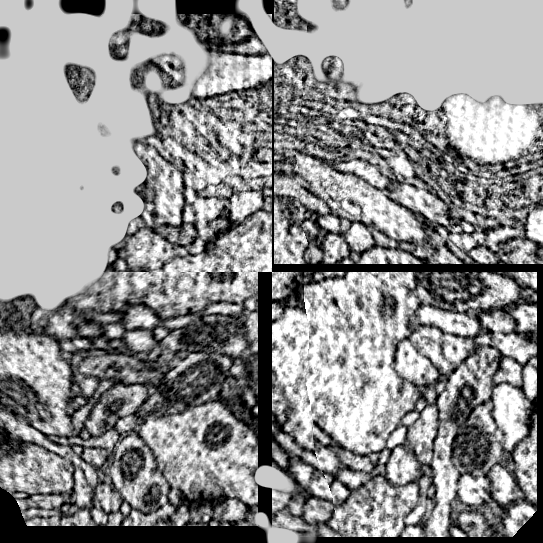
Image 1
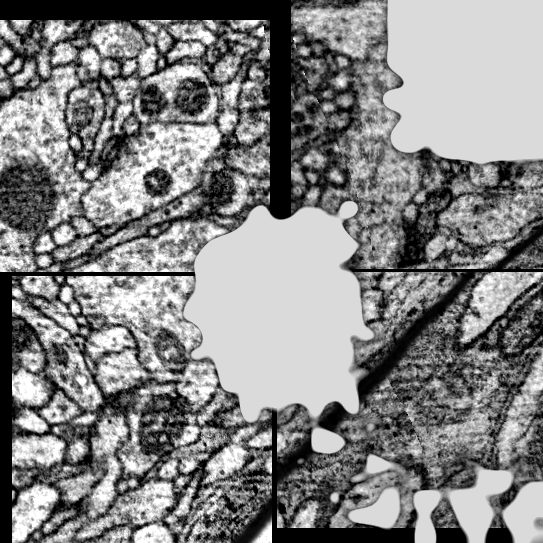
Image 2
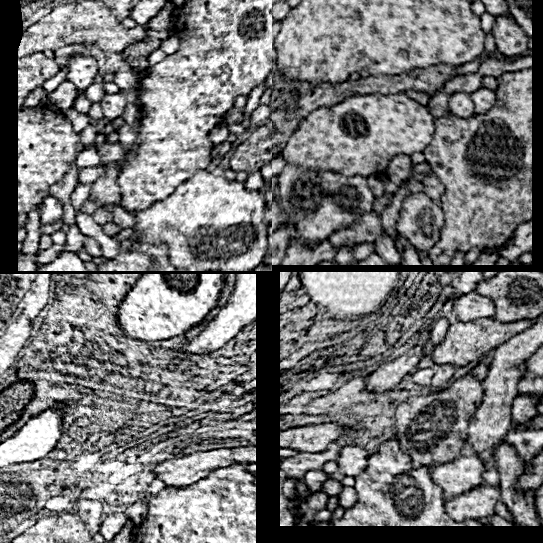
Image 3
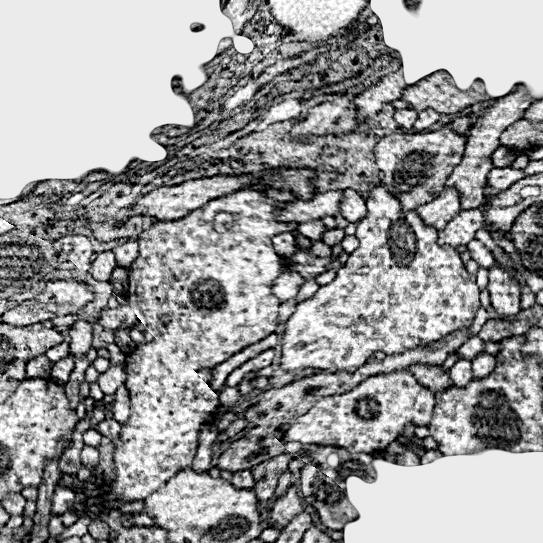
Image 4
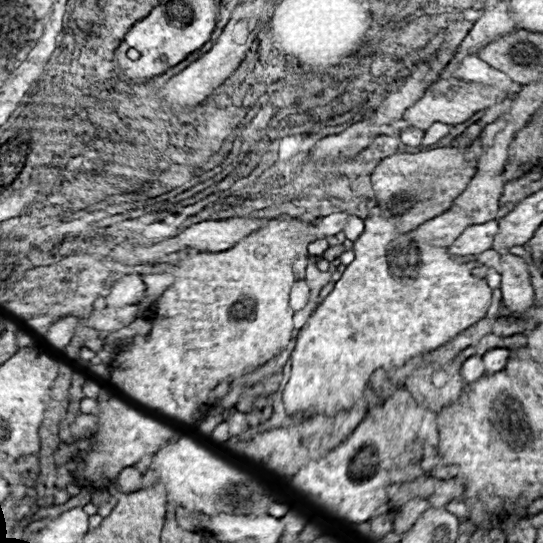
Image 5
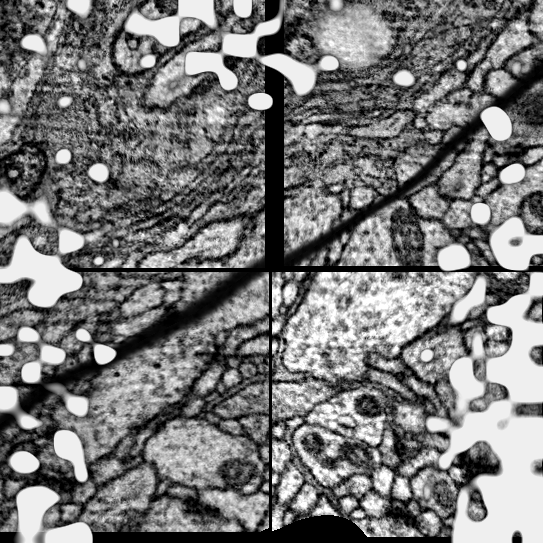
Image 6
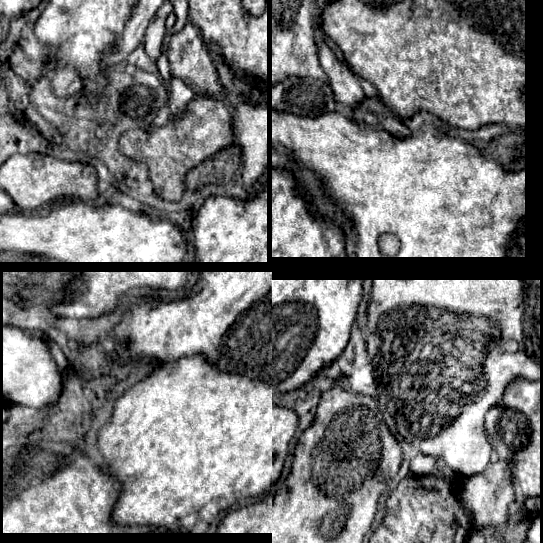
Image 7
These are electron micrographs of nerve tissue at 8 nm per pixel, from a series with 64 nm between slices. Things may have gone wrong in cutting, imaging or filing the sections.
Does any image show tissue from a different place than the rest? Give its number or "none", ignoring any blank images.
7

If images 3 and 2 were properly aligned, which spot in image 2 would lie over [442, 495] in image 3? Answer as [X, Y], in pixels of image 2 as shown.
[136, 349]

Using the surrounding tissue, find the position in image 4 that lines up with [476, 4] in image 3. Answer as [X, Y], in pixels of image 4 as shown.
[473, 265]

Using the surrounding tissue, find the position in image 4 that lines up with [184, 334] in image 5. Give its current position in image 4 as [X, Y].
[155, 316]

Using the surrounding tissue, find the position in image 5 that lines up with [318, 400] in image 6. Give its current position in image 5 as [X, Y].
[306, 461]

